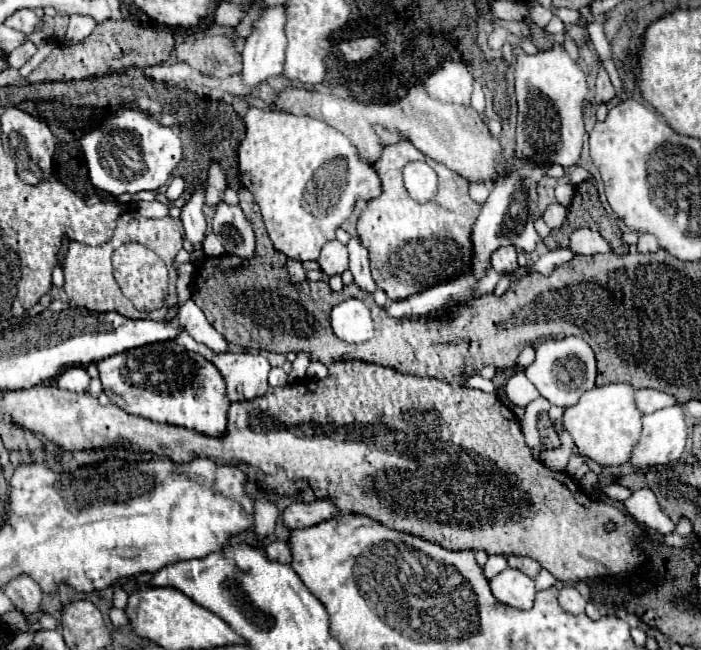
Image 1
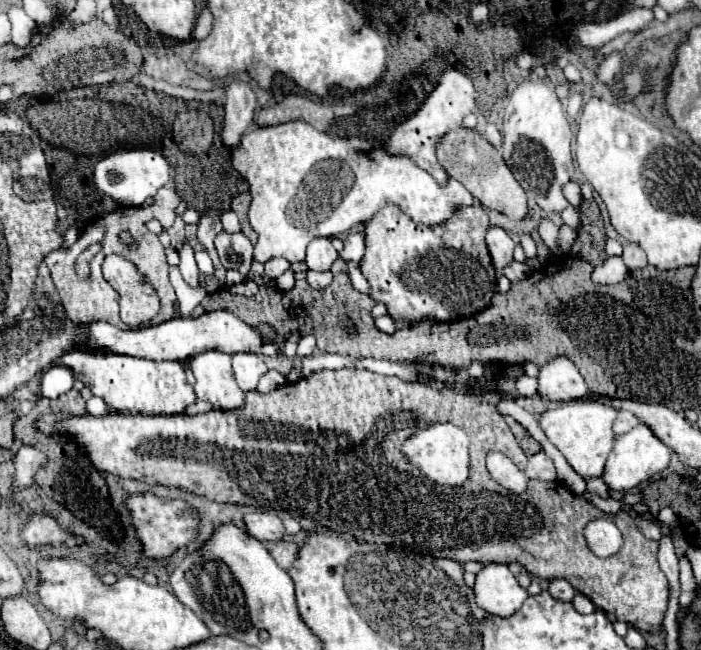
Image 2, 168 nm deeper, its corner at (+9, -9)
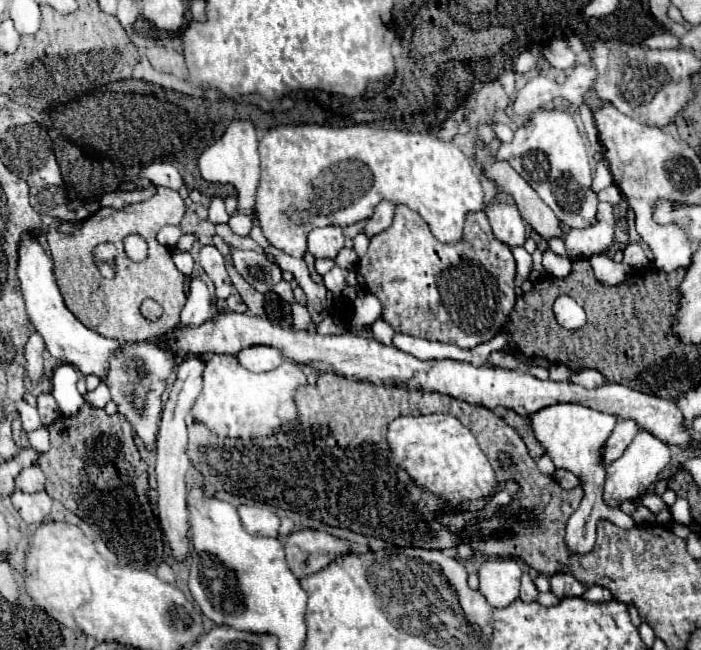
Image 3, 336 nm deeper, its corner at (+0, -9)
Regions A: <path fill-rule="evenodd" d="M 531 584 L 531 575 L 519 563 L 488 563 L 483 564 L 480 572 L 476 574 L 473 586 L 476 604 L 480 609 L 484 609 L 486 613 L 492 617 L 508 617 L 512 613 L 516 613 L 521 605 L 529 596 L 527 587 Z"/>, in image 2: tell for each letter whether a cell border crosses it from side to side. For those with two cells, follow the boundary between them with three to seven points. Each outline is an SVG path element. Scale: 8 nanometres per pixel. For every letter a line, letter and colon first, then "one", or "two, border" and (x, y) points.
A: two, border (508, 564), (507, 566), (517, 582), (526, 590)

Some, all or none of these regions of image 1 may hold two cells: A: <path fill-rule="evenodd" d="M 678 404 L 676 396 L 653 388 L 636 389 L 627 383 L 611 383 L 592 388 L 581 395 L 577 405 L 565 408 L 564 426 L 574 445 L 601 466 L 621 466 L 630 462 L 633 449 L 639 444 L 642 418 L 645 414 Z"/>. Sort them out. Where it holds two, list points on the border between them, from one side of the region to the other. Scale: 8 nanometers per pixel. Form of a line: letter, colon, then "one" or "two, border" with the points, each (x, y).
A: two, border (636, 389), (634, 393), (635, 406), (643, 414)

